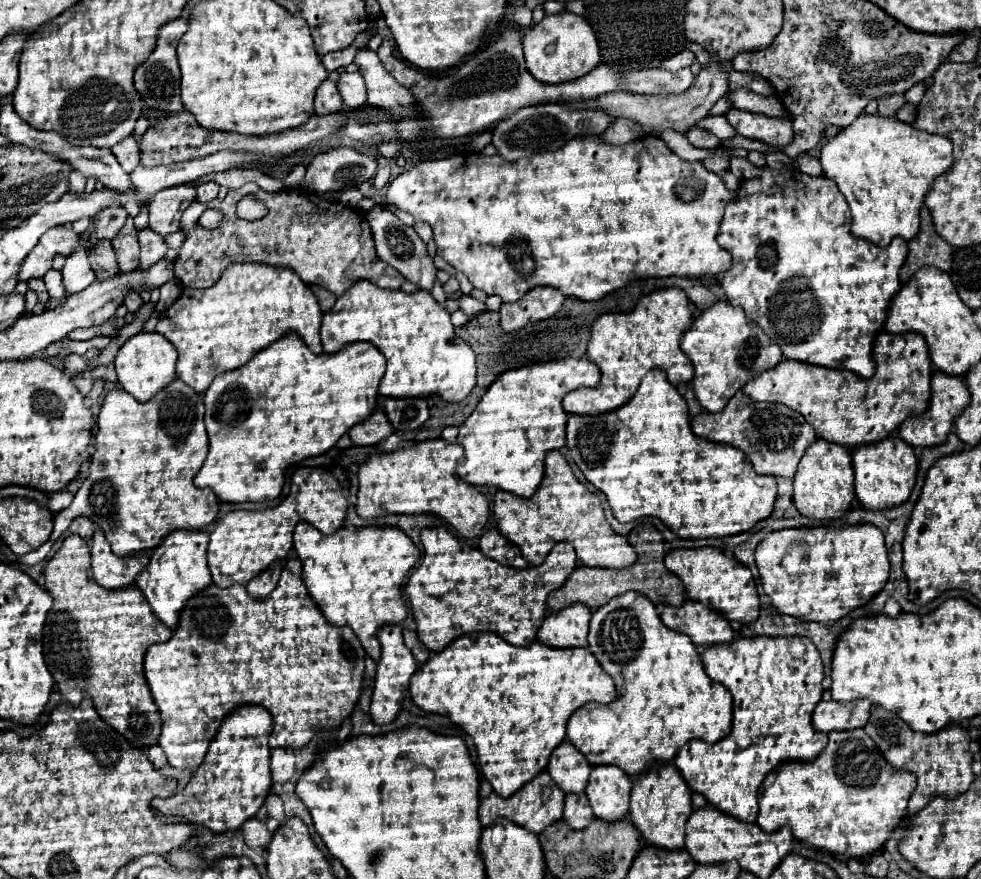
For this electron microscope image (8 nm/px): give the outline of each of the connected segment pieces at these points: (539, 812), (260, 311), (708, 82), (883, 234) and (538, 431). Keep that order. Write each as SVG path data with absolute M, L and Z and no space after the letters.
M542 771L532 781L528 781L520 791L516 791L512 797L504 799L496 793L490 793L486 799L480 801L478 815L480 815L480 823L484 827L492 825L496 817L504 817L504 819L510 819L512 823L516 823L516 825L520 825L520 827L538 835L548 825L552 825L552 821L562 819L562 807L564 807L564 791L560 791L556 787L556 783L552 781L552 777L546 771Z
M234 263L226 267L216 285L208 289L182 289L180 297L160 315L156 331L162 333L178 351L178 361L176 361L178 379L182 379L198 393L204 393L218 373L248 363L254 353L280 339L282 333L286 331L296 331L314 353L322 353L318 335L320 317L322 311L318 307L314 293L304 281L300 281L300 277L296 277L292 269L272 267L264 263L250 263L250 265Z
M710 55L708 65L704 65L700 69L700 73L694 77L694 83L690 85L690 89L686 89L678 95L638 95L638 93L616 91L616 93L600 95L594 101L612 119L624 117L624 119L632 119L632 121L640 123L644 133L648 133L648 135L660 135L666 129L673 129L683 134L688 127L706 117L718 99L724 97L724 93L728 93L728 75L734 69L732 65L734 65L734 59L724 61L716 55Z
M860 113L854 123L842 127L820 149L824 175L830 177L852 211L852 235L888 247L892 237L910 239L920 227L918 211L934 177L950 169L952 141L914 129L896 117Z
M572 357L500 373L472 415L460 425L456 443L464 447L464 461L458 475L472 485L490 485L520 497L532 497L544 475L544 453L564 447L564 393L582 385L594 387L598 381L600 369L594 363Z

